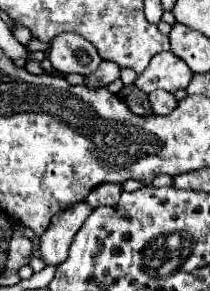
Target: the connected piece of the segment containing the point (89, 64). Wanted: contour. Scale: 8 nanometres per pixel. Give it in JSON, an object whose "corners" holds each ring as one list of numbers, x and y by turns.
{"corners":[[63,33,51,41,49,61,63,75,67,73,89,75,99,67,101,57,97,49,89,41,85,41,81,35]]}

